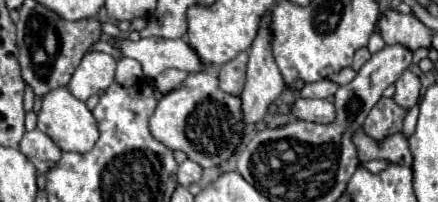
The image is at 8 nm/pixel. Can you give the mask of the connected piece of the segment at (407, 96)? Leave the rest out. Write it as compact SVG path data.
M406 69L398 81L394 83L396 87L396 93L394 93L394 101L404 107L404 109L412 109L416 103L418 103L418 97L420 97L420 79L410 71Z

